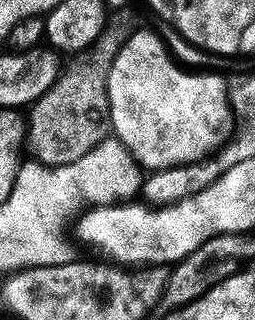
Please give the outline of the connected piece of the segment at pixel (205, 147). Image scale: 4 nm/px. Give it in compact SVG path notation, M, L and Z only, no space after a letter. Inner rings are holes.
M154 30L151 31L135 31L133 37L121 45L121 53L117 53L113 69L109 69L107 92L114 138L120 139L127 146L140 167L152 173L204 159L217 151L232 134L233 118L228 101L228 80L223 80L217 75L219 73L198 75L198 70L180 65L163 39Z

